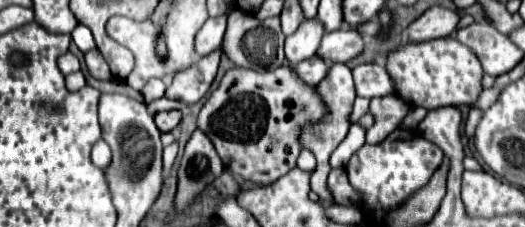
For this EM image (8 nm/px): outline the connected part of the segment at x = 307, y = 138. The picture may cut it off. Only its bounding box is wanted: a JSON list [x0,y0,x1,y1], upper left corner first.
[300,63,356,201]

